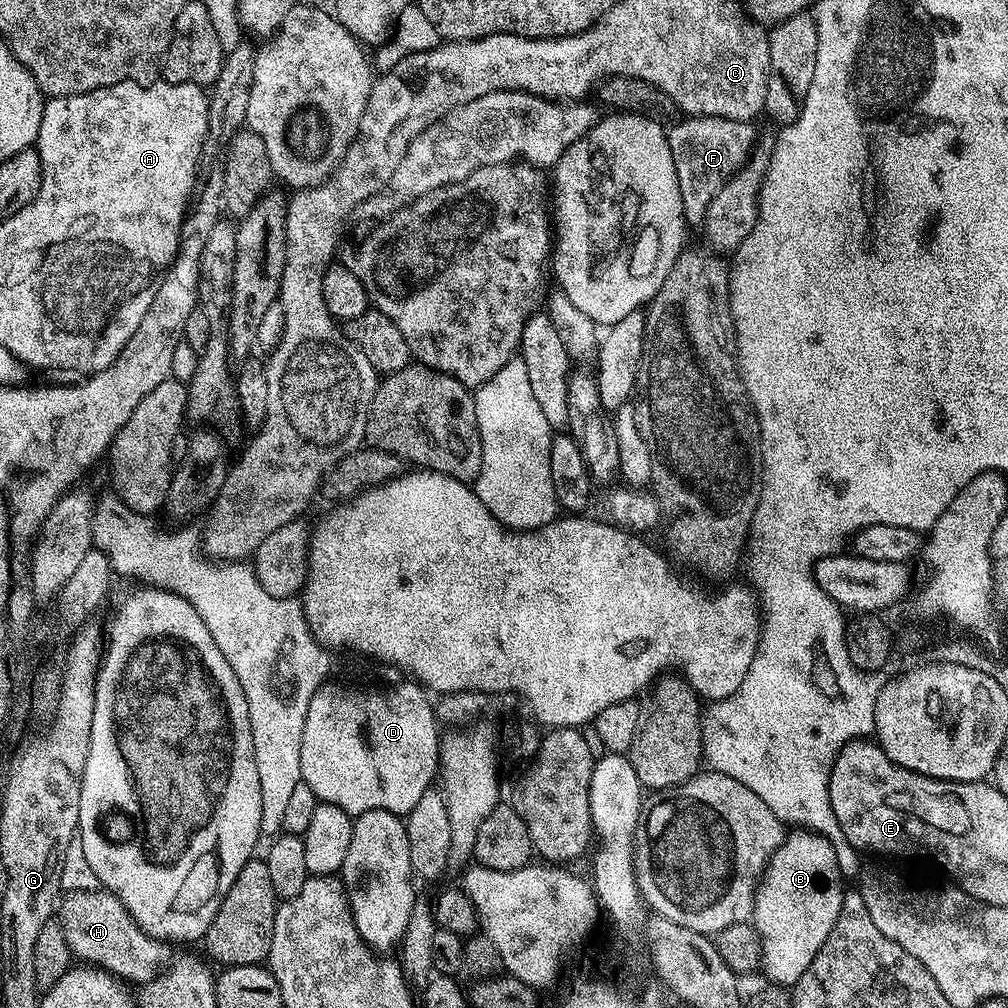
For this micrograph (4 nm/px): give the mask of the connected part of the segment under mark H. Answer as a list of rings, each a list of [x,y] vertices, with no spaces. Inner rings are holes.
[[[107,890],[95,891],[67,893],[59,901],[58,919],[62,934],[66,934],[66,946],[77,961],[102,968],[125,982],[136,986],[150,982],[172,963],[173,949],[143,932],[118,897]]]

